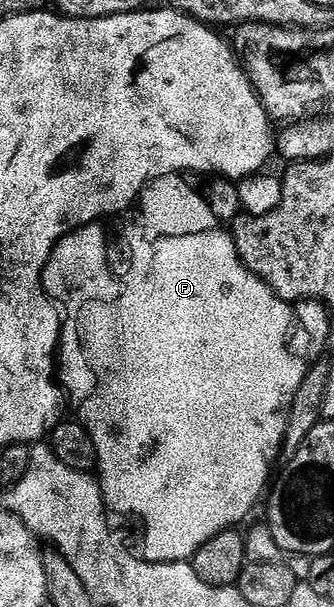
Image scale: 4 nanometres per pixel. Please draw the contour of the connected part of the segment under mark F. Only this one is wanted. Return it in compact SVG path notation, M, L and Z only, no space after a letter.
M135 206L129 214L131 218L125 224L125 242L117 242L117 246L121 246L121 254L117 254L117 246L113 246L113 242L105 242L105 230L97 230L97 226L82 230L73 238L61 242L61 250L53 254L53 262L49 262L49 270L45 273L45 286L49 286L53 294L69 298L69 330L65 330L65 382L69 382L67 398L73 401L77 409L76 421L84 424L95 444L95 470L106 506L114 515L117 513L121 518L137 521L141 529L139 553L145 560L184 562L192 559L194 552L217 533L240 527L240 522L252 512L253 505L260 498L262 501L274 473L273 461L277 453L282 453L285 445L289 409L295 400L295 392L299 392L299 384L303 384L307 366L285 347L289 325L295 322L290 303L282 300L258 274L252 274L243 265L232 233L225 231L224 234L224 229L218 225L213 230L187 234L180 230L175 234L153 236L145 228L145 218L135 210Z

